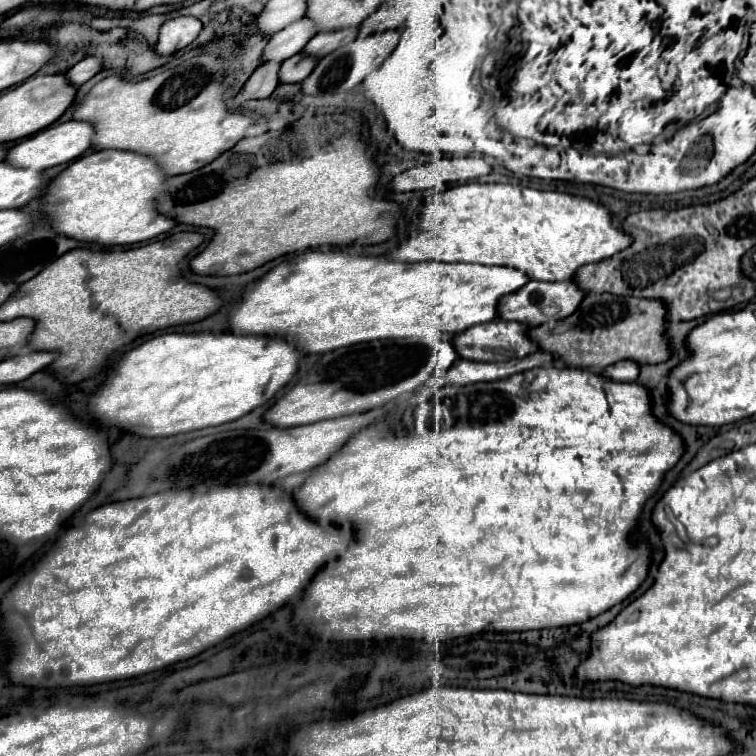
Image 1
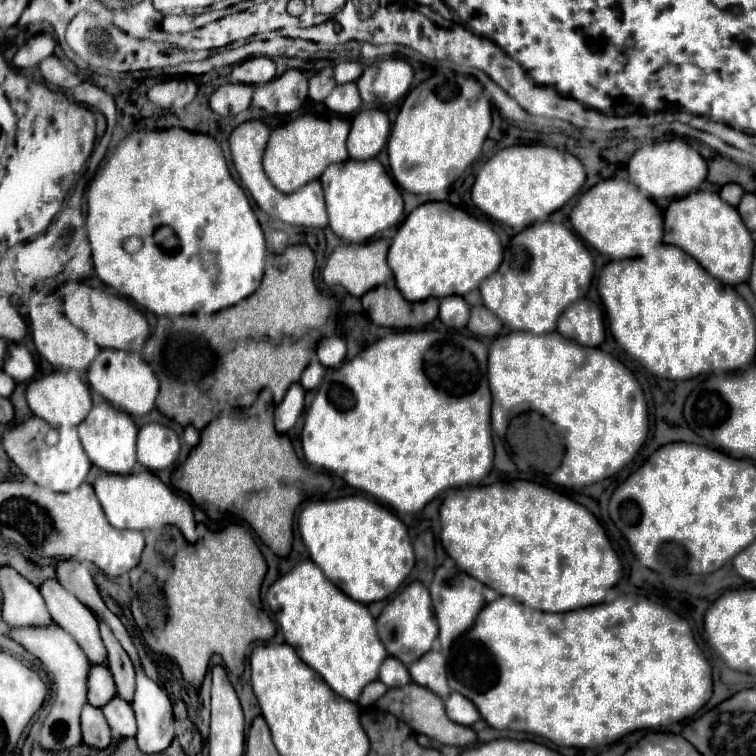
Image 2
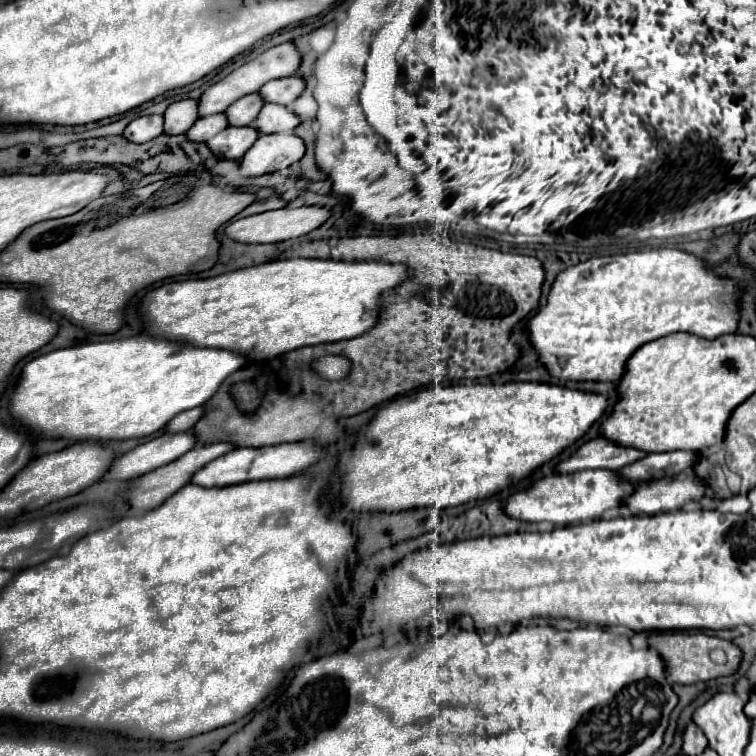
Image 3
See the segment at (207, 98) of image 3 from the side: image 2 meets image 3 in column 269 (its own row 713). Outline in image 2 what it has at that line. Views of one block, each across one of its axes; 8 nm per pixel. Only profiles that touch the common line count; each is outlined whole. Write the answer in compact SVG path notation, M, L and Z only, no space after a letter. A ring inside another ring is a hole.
M60 626L52 628L12 628L12 638L20 642L30 654L34 654L46 670L52 674L56 682L56 702L40 730L38 744L48 752L64 752L72 750L74 746L82 744L82 730L80 730L80 714L84 704L88 702L88 674L90 674L90 662L84 656L82 648L76 644L76 640L62 630Z

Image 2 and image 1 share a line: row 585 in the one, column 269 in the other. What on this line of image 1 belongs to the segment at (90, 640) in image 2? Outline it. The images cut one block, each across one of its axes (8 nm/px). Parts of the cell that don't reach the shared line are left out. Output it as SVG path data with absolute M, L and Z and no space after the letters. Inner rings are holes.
M306 16L302 20L296 20L294 24L286 26L282 32L276 32L270 38L268 46L264 48L262 62L266 62L266 60L284 62L286 58L302 52L306 42L310 42L314 34L316 34L314 24L310 24L310 20L306 20Z

